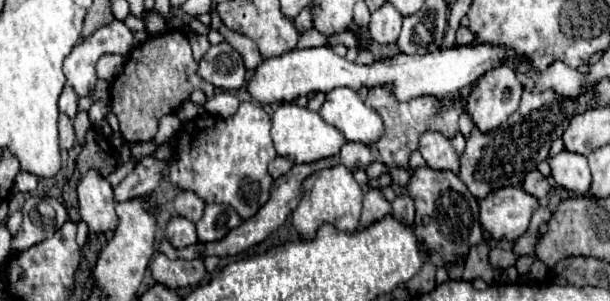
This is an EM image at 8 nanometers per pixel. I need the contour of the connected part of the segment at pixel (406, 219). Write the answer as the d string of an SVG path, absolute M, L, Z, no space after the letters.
M396 197L392 203L392 215L400 223L410 225L414 221L414 201L410 197Z

